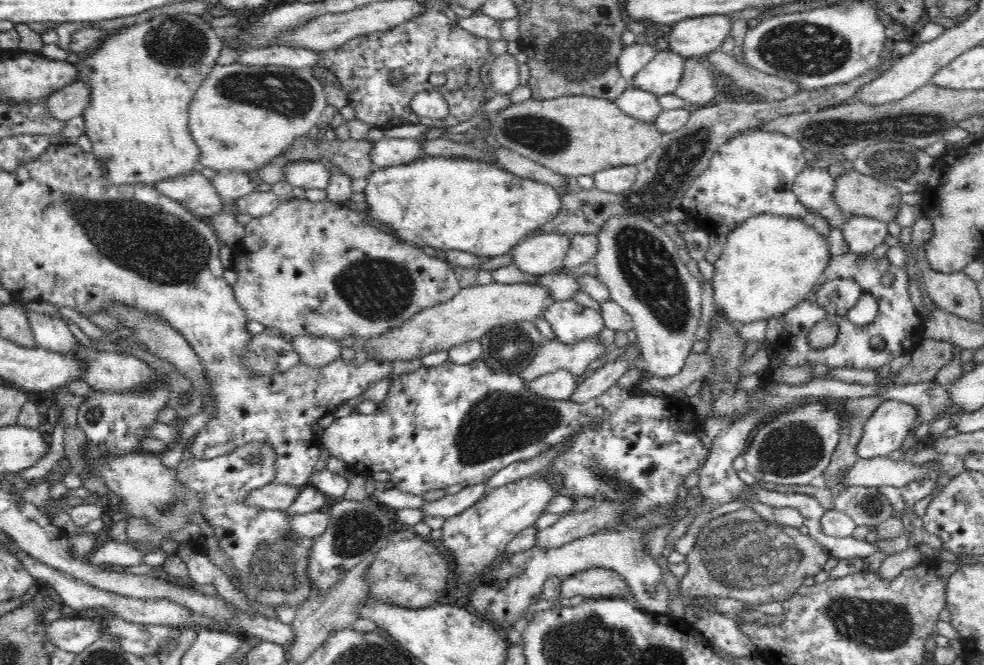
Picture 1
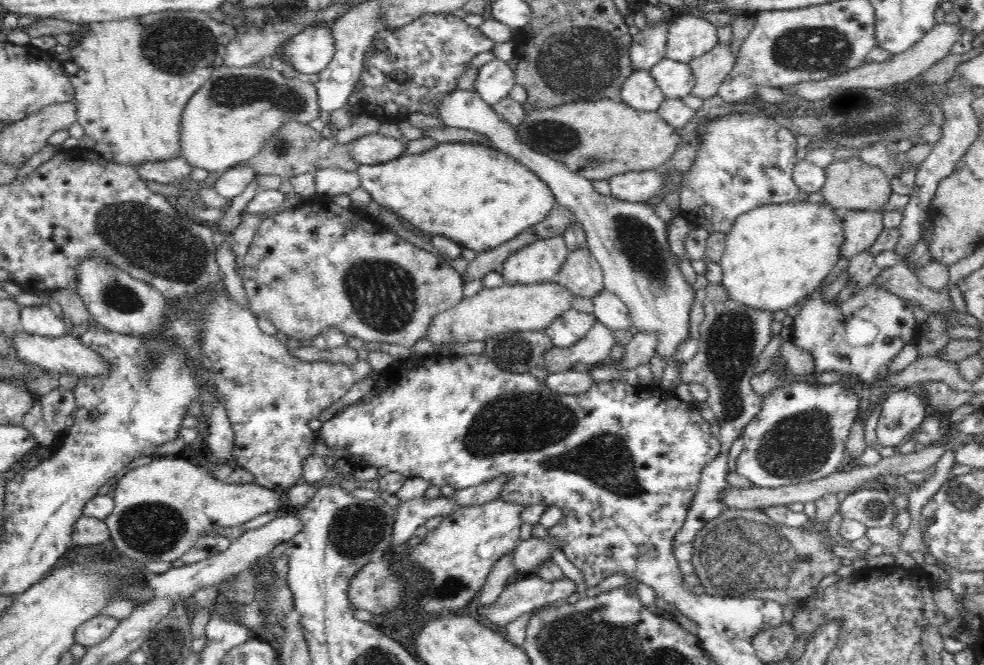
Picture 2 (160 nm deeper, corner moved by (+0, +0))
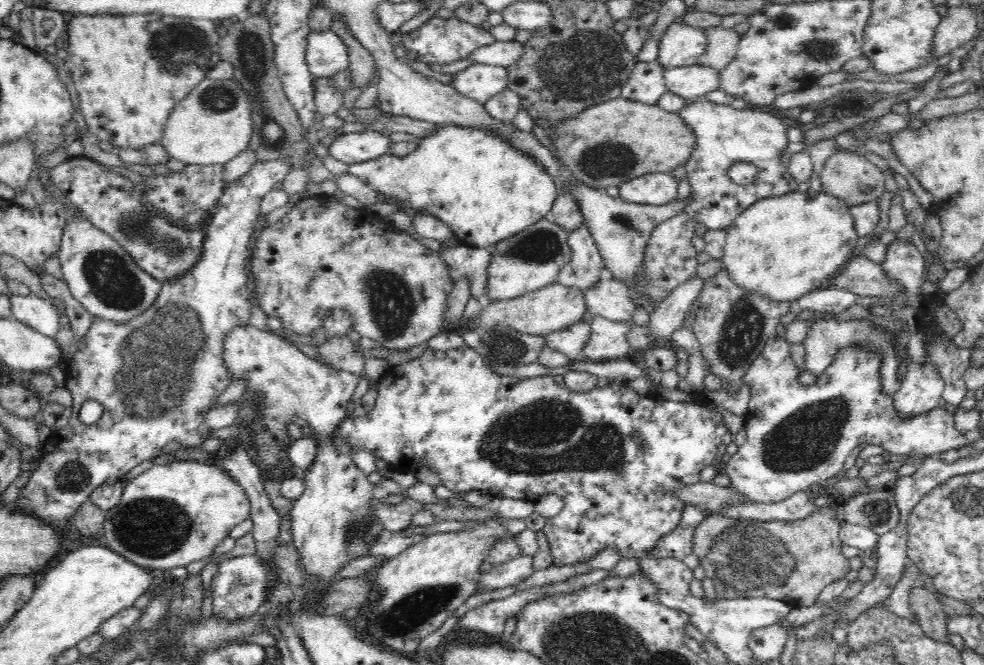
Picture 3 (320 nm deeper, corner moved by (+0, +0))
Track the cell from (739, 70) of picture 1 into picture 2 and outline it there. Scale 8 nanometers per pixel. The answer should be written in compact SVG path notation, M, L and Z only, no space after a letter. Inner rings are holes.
M943 22L935 24L932 30L929 30L924 36L906 52L896 54L894 58L886 60L885 62L874 62L863 64L852 70L844 71L836 76L824 78L824 80L817 81L802 81L800 84L792 84L792 86L780 86L778 89L782 94L792 95L799 99L816 101L826 101L828 98L833 98L842 93L842 91L852 88L860 89L872 88L872 90L886 89L888 86L902 84L908 80L914 80L916 76L921 76L924 71L928 71L936 62L939 62L945 56L950 55L950 48L960 40L965 27L959 23L952 24L950 22Z

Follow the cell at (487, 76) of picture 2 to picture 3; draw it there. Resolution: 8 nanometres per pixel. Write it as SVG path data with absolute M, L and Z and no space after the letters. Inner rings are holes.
M472 64L470 68L453 74L449 85L460 94L485 103L507 87L508 72L490 64Z

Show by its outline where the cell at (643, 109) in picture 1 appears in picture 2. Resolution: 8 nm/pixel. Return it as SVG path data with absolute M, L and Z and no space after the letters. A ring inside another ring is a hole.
M636 70L624 81L620 100L640 111L657 111L665 96L651 70Z

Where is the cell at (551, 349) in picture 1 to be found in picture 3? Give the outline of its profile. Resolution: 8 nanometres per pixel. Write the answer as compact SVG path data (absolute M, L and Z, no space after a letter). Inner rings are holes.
M595 315L591 324L591 336L580 352L581 359L606 362L629 357L632 351L628 334L632 325L635 325L633 320L615 322Z

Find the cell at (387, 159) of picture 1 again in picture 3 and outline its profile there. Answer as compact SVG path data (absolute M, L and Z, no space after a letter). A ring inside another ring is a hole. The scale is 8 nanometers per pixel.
M367 130L342 133L329 139L328 143L330 156L349 165L388 153L392 140L388 135Z

